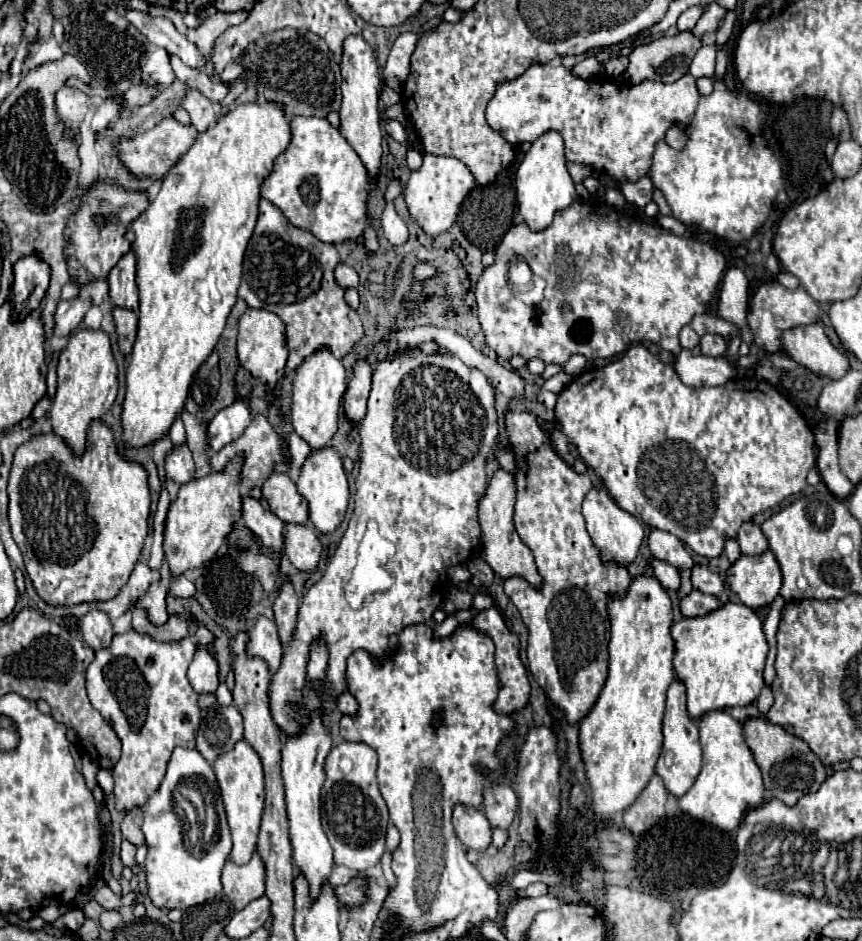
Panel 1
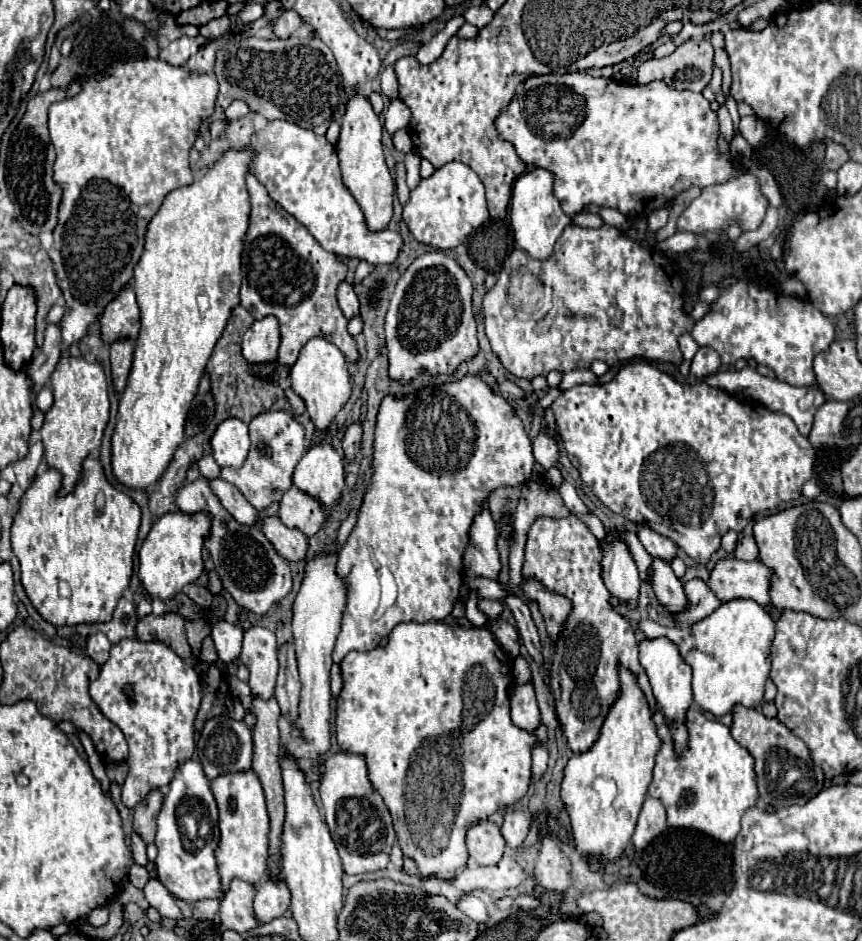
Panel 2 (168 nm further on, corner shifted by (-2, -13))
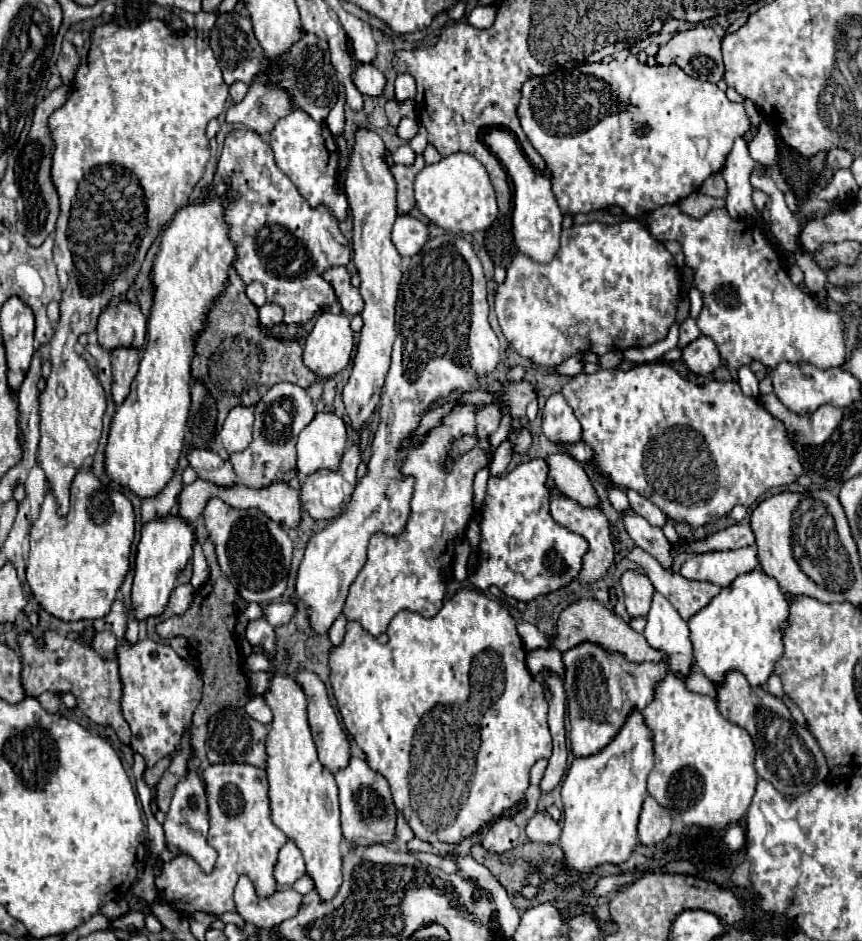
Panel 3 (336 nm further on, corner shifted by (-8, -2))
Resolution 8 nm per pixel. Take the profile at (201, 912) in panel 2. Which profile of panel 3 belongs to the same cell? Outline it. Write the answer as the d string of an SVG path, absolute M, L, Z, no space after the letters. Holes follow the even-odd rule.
M210 764L204 772L204 782L208 788L208 808L210 808L210 832L208 832L208 844L212 844L218 852L216 868L212 874L200 872L200 866L194 860L188 860L188 856L176 856L172 862L164 862L162 874L156 878L156 888L160 896L174 906L180 914L190 916L194 910L202 912L212 912L212 914L224 914L224 912L234 912L234 900L232 892L242 874L246 874L256 892L260 896L270 896L276 892L276 882L272 880L272 870L278 858L278 850L282 844L288 842L284 832L272 824L270 818L270 808L268 808L268 776L264 776L264 768L250 766L250 764Z

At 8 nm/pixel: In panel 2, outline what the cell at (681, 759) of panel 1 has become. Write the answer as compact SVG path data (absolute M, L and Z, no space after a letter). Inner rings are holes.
M666 637L642 639L638 643L638 647L640 647L640 665L646 669L646 673L650 677L650 685L652 685L654 697L658 699L658 707L662 709L666 719L670 723L674 723L676 751L684 751L686 739L688 739L686 725L684 725L684 713L692 705L692 689L690 689L692 671L690 671L690 665L682 659L678 647L674 647L674 643L670 643L670 639L666 639Z

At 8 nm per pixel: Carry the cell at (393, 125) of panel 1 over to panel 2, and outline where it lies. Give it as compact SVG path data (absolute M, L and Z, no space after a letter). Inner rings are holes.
M400 97L392 99L390 107L386 109L386 121L384 121L384 127L388 129L388 133L392 135L394 131L406 127L408 121L410 121L410 109L406 107L406 103Z

